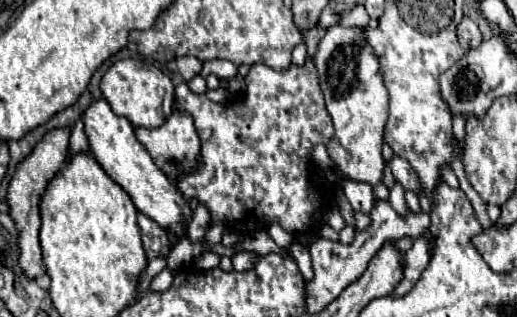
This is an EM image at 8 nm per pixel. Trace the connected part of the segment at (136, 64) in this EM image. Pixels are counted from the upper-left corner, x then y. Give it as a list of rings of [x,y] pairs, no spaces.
[[[121,59],[113,63],[101,79],[101,91],[113,113],[127,117],[135,127],[159,127],[165,117],[173,113],[173,83],[171,79],[151,63],[143,63],[141,59]]]

